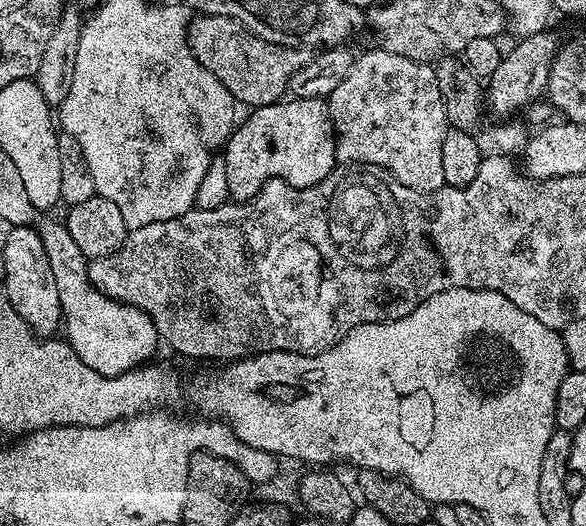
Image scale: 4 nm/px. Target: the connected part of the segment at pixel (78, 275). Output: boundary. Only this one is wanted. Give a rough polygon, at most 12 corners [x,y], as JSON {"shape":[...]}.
{"shape":[[72,233],[42,235],[64,339],[101,376],[147,364],[154,322],[90,280]]}

